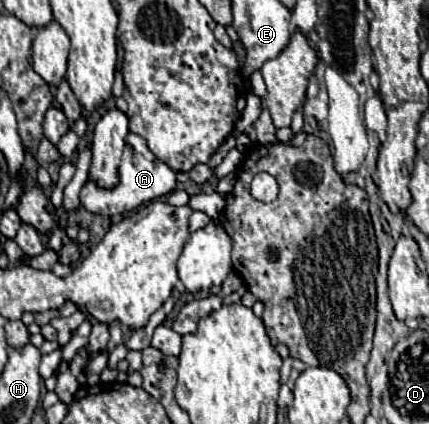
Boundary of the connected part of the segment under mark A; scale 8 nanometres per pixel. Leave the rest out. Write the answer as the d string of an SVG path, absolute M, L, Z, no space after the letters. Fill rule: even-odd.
M130 132L126 136L126 148L120 164L120 184L114 190L100 190L100 188L94 190L94 184L86 182L80 190L80 202L88 212L96 212L102 216L116 216L130 212L160 196L166 196L174 192L174 188L176 188L176 174L148 150L144 138Z

